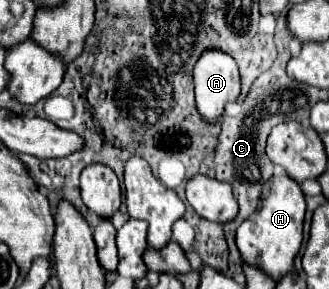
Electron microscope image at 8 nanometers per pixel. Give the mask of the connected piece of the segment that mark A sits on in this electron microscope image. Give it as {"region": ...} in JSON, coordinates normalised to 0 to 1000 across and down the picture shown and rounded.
{"region":[[[623,176],[587,239],[599,384],[629,433],[672,426],[690,356],[733,322],[726,246],[708,197],[672,176]]]}

